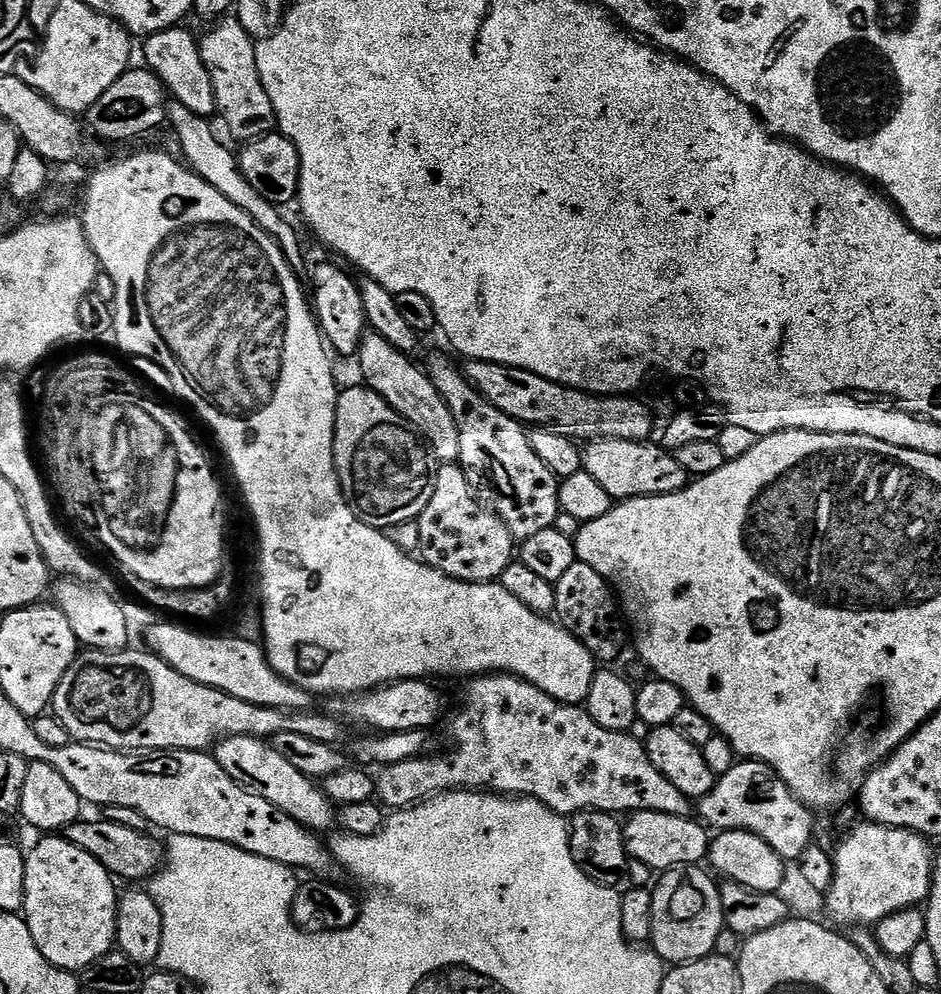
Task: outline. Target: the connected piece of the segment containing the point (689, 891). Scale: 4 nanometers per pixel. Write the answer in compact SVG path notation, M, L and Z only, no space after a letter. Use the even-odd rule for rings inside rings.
M689 866L686 868L671 868L670 871L663 873L659 877L660 880L656 884L656 888L651 889L652 893L652 939L650 941L651 951L655 952L661 960L664 961L665 965L675 966L677 964L689 964L695 960L701 960L703 956L711 956L717 951L716 943L720 940L720 931L725 931L725 924L723 918L722 902L720 901L721 889L718 887L717 881L713 879L707 871L703 872L703 867L700 866Z

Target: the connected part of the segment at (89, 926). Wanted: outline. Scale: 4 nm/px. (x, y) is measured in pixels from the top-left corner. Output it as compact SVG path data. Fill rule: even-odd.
M48 834L33 846L27 849L24 861L26 862L26 898L24 899L23 918L30 926L30 934L34 934L34 942L38 942L38 950L42 950L45 958L52 963L55 968L65 968L70 973L76 974L81 970L89 968L98 958L102 958L107 952L113 951L116 944L116 905L118 903L118 887L117 881L102 866L102 862L98 862L98 858L94 858L90 854L86 854L86 850L78 850L78 846L74 846L67 838L61 838L56 834Z

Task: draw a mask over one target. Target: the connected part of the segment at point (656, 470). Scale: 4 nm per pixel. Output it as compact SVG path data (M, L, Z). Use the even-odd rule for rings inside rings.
M598 436L582 448L582 468L612 496L613 501L632 500L635 496L674 494L689 483L690 477L675 455L651 439L627 440L617 436Z

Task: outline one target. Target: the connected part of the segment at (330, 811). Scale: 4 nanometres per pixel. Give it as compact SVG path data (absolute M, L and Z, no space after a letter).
M226 736L215 745L214 755L222 770L226 770L234 782L266 798L266 802L278 806L278 810L294 818L303 828L323 834L331 824L337 823L337 809L324 795L323 787L294 770L294 766L290 766L290 762L286 762L286 758L282 758L268 740L260 740L256 736Z

